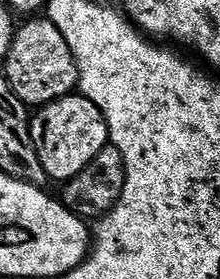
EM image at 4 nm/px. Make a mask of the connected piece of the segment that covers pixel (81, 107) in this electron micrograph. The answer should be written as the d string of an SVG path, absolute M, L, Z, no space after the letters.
M81 95L62 97L59 101L41 106L31 116L30 134L32 135L32 143L36 147L36 155L44 167L47 178L51 182L58 181L57 183L71 181L76 174L84 171L84 167L88 167L88 163L92 163L92 159L96 159L96 155L100 155L100 151L107 148L110 139L110 132L100 107L96 107L96 103L92 103L87 97Z

